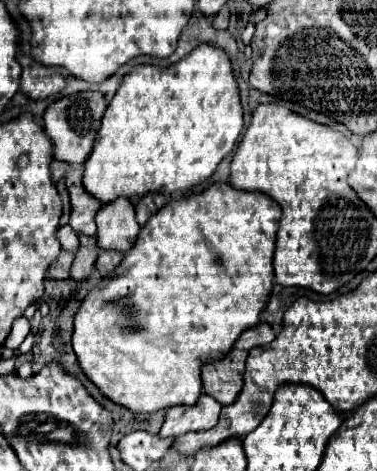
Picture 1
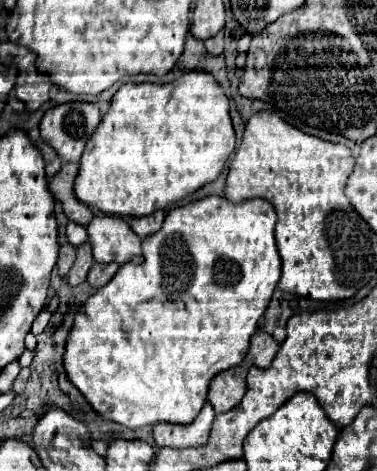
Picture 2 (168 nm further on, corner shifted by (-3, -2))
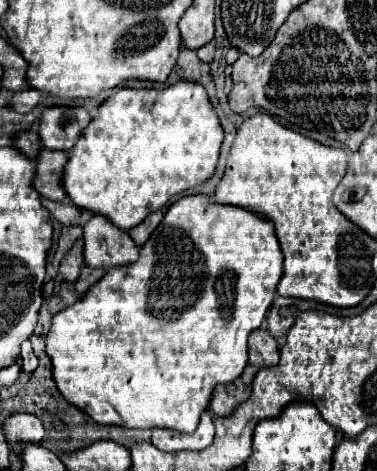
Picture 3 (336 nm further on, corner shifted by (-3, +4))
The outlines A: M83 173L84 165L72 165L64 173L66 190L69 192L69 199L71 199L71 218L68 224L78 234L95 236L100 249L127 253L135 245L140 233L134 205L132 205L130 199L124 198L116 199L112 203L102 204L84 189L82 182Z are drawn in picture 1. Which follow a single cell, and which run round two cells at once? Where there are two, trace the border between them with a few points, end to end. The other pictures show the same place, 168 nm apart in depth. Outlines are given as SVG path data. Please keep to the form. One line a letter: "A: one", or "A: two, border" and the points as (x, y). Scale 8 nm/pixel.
A: two, border (102, 204), (94, 215), (95, 235)

